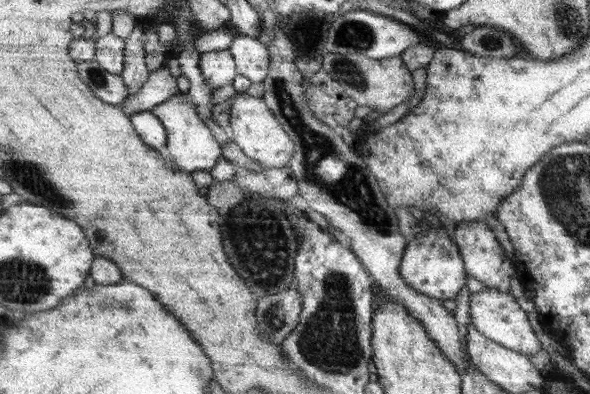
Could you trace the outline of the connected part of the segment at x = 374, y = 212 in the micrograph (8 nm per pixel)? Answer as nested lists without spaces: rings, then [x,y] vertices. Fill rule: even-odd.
[[[276,22],[273,29],[274,37],[268,49],[272,54],[272,65],[268,77],[262,82],[264,86],[263,98],[269,105],[269,108],[280,119],[280,123],[288,131],[289,136],[296,142],[296,153],[289,164],[289,168],[298,178],[300,196],[303,197],[310,207],[319,212],[335,229],[345,234],[351,240],[351,250],[364,262],[368,271],[377,284],[387,291],[387,294],[394,301],[401,303],[428,331],[428,335],[440,347],[442,353],[452,362],[461,375],[467,371],[469,363],[464,357],[465,342],[461,336],[461,331],[454,311],[445,308],[443,301],[431,298],[426,294],[421,294],[413,290],[406,280],[400,275],[400,266],[407,248],[407,238],[399,230],[399,218],[390,204],[387,204],[387,197],[383,194],[383,189],[375,177],[375,174],[369,169],[368,163],[364,157],[356,153],[356,150],[349,147],[349,144],[343,140],[339,130],[325,124],[320,118],[317,118],[309,101],[304,98],[305,76],[297,69],[297,54],[293,50],[293,42],[287,38],[287,34],[279,28]]]

